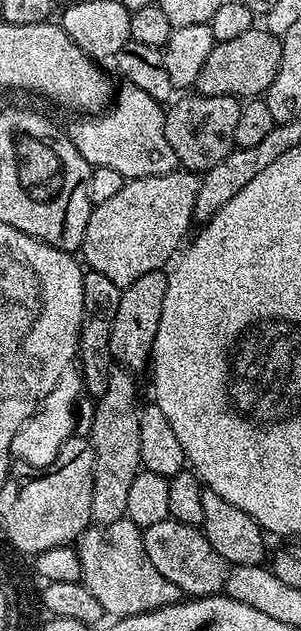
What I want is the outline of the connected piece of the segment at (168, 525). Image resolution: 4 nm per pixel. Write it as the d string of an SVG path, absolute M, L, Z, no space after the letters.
M174 518L158 521L158 525L143 528L146 557L150 557L154 569L166 577L166 581L174 581L178 589L188 597L219 595L224 591L224 583L228 580L230 564L210 541L206 541L203 530L179 523Z

